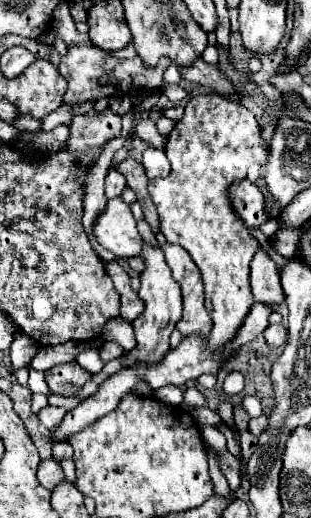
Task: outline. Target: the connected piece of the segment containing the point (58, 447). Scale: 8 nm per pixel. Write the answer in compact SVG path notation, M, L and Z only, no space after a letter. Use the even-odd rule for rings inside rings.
M55 441L55 443L53 443L53 457L55 457L57 461L61 461L61 459L71 459L71 457L73 457L73 449L71 449L69 441Z

